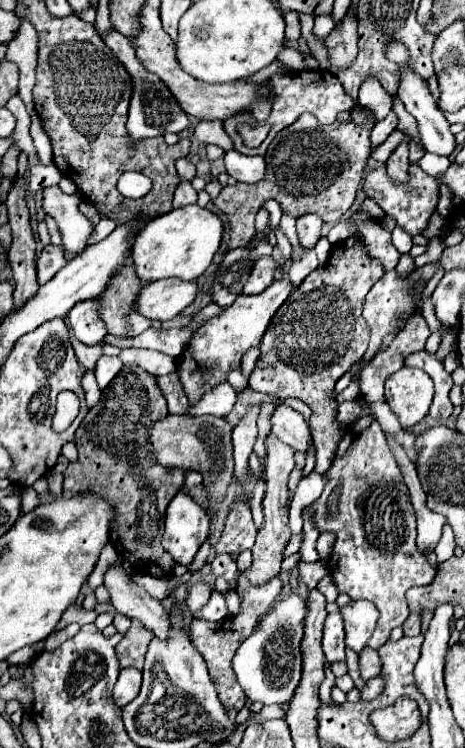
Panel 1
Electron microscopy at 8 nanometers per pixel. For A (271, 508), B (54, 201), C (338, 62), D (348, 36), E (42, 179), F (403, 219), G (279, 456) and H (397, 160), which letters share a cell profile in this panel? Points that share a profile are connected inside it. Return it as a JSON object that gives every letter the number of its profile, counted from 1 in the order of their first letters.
{"A":1,"B":2,"C":3,"D":3,"E":4,"F":5,"G":1,"H":6}

